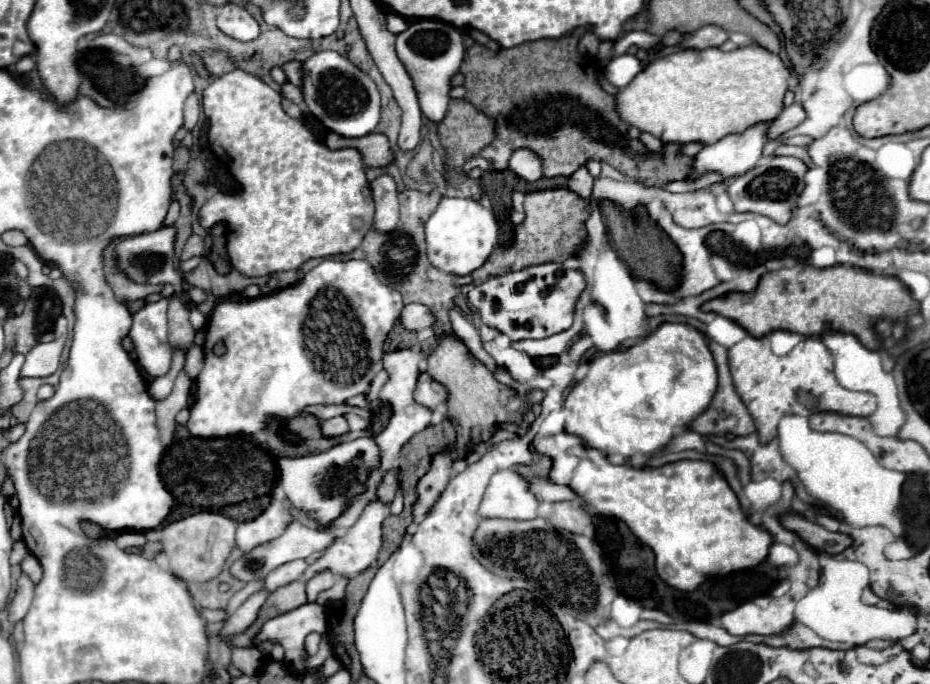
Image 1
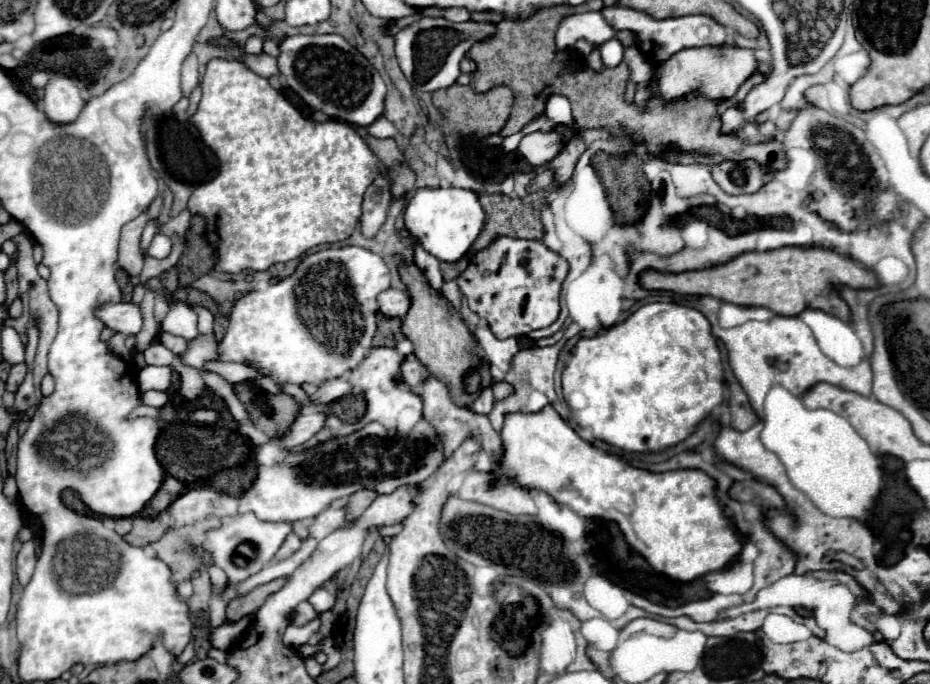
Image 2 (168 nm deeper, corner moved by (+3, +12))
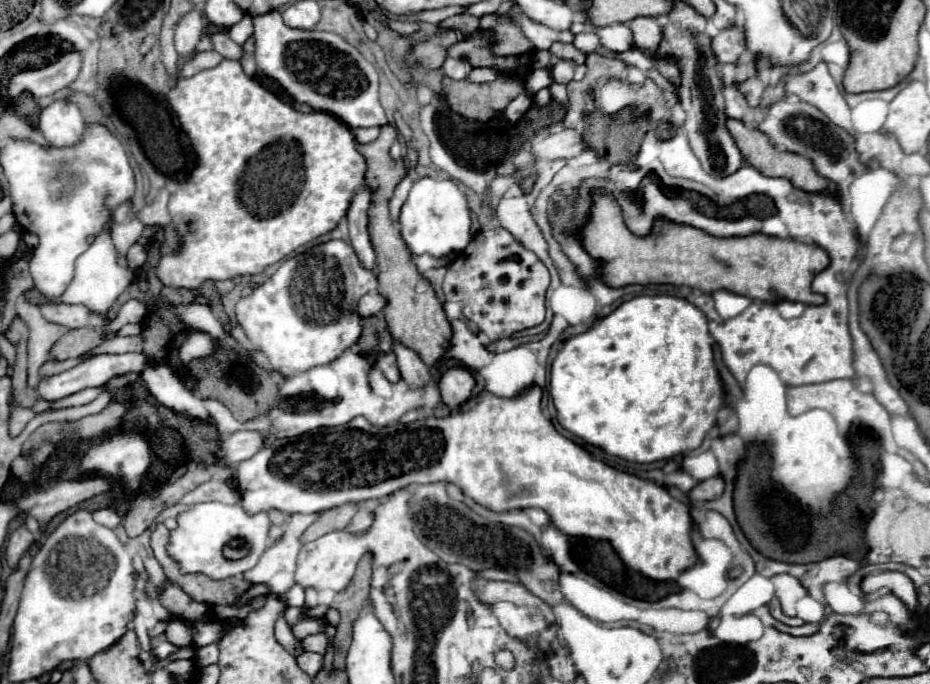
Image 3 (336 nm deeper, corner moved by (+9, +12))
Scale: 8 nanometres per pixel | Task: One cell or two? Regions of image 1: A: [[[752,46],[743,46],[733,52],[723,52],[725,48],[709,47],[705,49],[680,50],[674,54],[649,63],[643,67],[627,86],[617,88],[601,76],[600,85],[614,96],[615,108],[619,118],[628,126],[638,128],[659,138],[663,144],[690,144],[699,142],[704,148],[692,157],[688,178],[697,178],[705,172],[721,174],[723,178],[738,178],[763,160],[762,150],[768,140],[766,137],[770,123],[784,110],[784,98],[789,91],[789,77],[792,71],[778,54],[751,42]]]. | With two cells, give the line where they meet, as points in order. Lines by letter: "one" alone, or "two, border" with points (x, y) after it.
A: two, border (769, 123), (761, 122), (751, 125), (742, 132), (725, 135), (717, 141), (704, 146)

